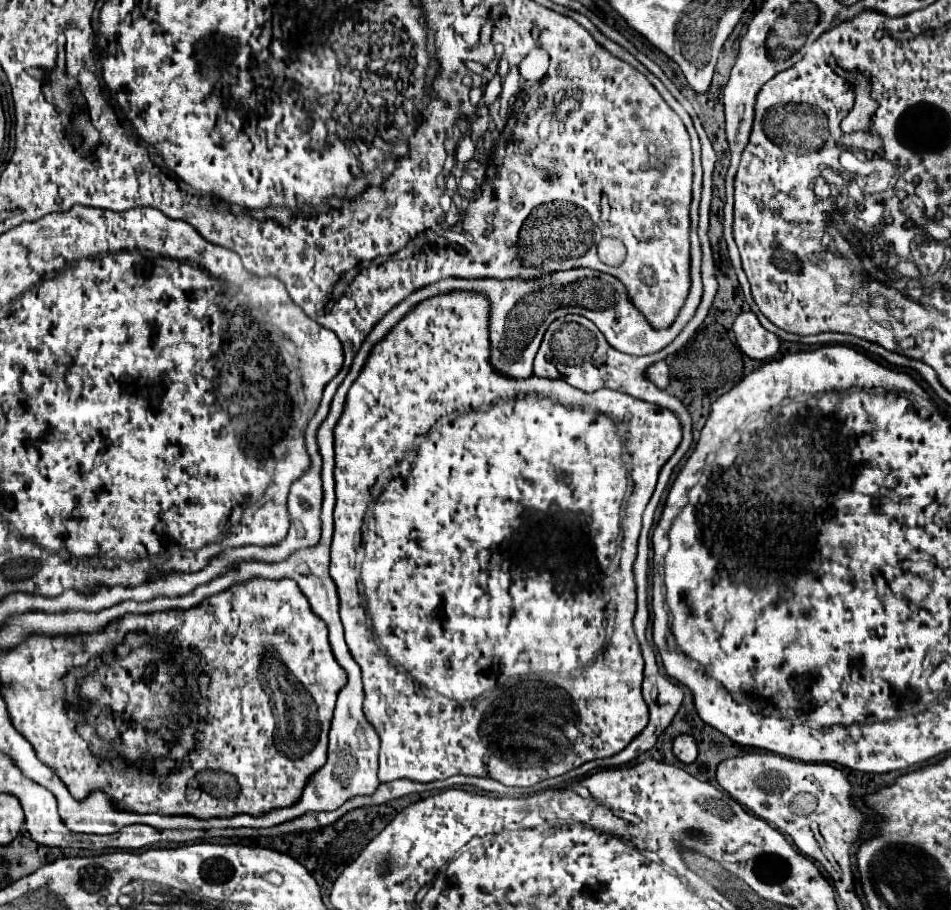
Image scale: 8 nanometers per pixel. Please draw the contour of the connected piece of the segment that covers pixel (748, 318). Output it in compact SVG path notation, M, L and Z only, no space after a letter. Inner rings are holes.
M753 311L741 313L733 323L733 331L735 331L739 349L749 359L757 359L757 361L771 359L779 351L779 345L781 345L779 337L763 329Z

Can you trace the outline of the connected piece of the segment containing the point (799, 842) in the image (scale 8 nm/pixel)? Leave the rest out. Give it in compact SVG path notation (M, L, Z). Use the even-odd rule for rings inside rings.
M749 753L721 761L717 783L751 813L789 835L801 853L815 857L828 873L833 873L829 875L835 877L833 883L841 879L841 873L851 873L849 849L859 839L865 817L851 805L851 783L842 770L831 764L793 761L775 753Z

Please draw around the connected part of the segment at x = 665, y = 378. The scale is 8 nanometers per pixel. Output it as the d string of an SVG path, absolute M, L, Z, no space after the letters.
M659 361L659 363L651 365L651 367L647 369L647 377L649 377L659 389L665 389L665 387L669 385L669 367L667 367L667 363Z

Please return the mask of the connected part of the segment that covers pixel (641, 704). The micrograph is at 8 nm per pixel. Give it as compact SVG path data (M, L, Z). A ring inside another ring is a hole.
M449 291L449 293L441 293L441 295L435 295L435 297L431 297L431 299L427 299L427 301L421 301L421 303L417 303L417 307L415 307L415 311L409 311L409 315L405 315L405 319L401 319L401 323L397 323L397 327L393 327L393 331L389 331L389 335L385 335L385 337L383 337L383 339L381 339L381 341L379 341L379 343L377 343L377 345L375 345L375 349L373 349L373 351L371 351L371 355L369 355L369 357L367 357L367 361L365 361L365 365L363 365L363 369L361 369L361 373L359 373L359 377L357 377L357 379L355 379L355 383L353 383L353 385L351 385L351 389L349 389L349 393L347 393L347 401L345 401L345 409L343 409L343 415L341 415L341 419L339 419L339 421L337 421L337 425L335 425L335 429L333 429L333 437L335 437L335 471L333 471L333 475L335 475L335 495L337 495L337 503L335 503L335 511L333 511L333 543L331 543L331 565L329 565L329 571L343 571L343 561L341 561L341 559L355 559L355 551L357 551L357 549L359 549L359 545L361 545L361 543L365 543L365 557L363 557L363 561L361 561L361 567L359 567L359 583L361 583L361 595L363 595L363 599L365 599L365 613L367 613L367 615L369 615L369 621L371 621L371 627L373 627L373 635L375 635L375 637L377 637L377 639L345 639L345 641L347 641L347 645L349 645L349 651L351 651L351 655L353 655L353 659L355 659L355 661L357 661L357 665L359 665L359 667L361 667L361 671L363 671L363 685L365 685L365 701L363 701L363 711L365 711L365 719L369 719L369 723L371 723L371 725L373 725L373 727L375 727L375 731L377 731L377 735L379 735L379 739L381 739L381 751L379 751L379 775L377 775L377 777L379 777L379 783L391 783L391 781L395 781L395 779L409 779L409 781L415 781L415 783L431 783L431 781L437 781L437 779L447 779L447 777L453 777L453 775L475 775L475 777L489 777L489 779L493 779L493 781L499 781L499 783L503 783L503 785L507 785L507 787L529 787L529 785L535 785L535 783L539 783L539 781L543 781L543 779L549 779L549 777L559 777L559 775L563 775L563 773L567 773L567 771L571 771L571 769L577 769L577 767L581 767L581 765L583 765L583 763L587 763L587 761L595 761L595 759L603 759L603 757L611 757L611 755L617 755L617 753L621 753L621 751L623 751L623 749L625 749L625 747L627 747L627 745L629 745L629 743L631 743L631 741L633 741L633 739L635 739L635 737L637 737L637 735L639 735L639 733L641 733L641 731L643 731L643 729L645 729L645 727L647 727L647 719L649 719L649 711L647 711L647 709L645 709L645 707L647 707L647 703L645 703L645 701L643 701L643 697L641 697L641 681L643 681L643 655L641 655L641 649L639 649L639 639L637 639L637 635L635 635L635 631L633 631L633 615L635 615L635 607L637 607L637 591L635 591L635 585L629 585L629 583L635 583L635 577L633 577L633 563L635 563L635 557L637 557L637 539L639 539L639 531L641 531L641 515L643 515L643 509L645 509L645 507L647 507L647 503L649 503L649 499L651 499L651 495L653 495L653 491L655 491L655 485L657 485L657 475L659 475L659 471L661 471L661 467L663 467L663 465L665 465L665 463L667 463L667 461L669 461L669 457L671 457L671 455L673 455L673 451L675 451L675 449L677 449L677 447L679 447L679 443L681 443L681 423L679 423L679 417L677 417L677 413L675 413L675 411L669 411L669 409L665 409L665 407L657 407L657 405L653 405L653 403L647 403L647 401L639 401L639 399L635 399L635 397L629 397L629 395L625 395L625 393L617 393L617 391L609 391L609 389L601 389L601 391L593 391L593 393L583 393L583 391L577 391L577 389L573 389L573 387L569 387L569 385L567 385L567 383L565 383L565 381L563 381L563 379L545 379L545 377L537 377L537 375L531 375L531 377L529 377L529 379L505 379L505 377L503 377L503 375L497 375L497 373L495 373L495 371L493 371L493 367L491 367L491 365L489 365L489 363L487 363L487 361L489 361L489 347L491 347L491 341L489 341L489 315L491 315L491 303L489 303L489 299L487 299L487 295L483 295L483 293L477 293L477 291L475 291L475 293L469 293L469 291ZM519 392L523 392L523 393L524 393L524 394L526 394L526 395L523 395L523 397L515 397L515 395L516 395L516 394L518 394L518 393L519 393ZM571 407L589 407L589 409L597 409L597 411L601 411L601 413L607 413L607 415L597 415L597 411L577 411L577 409L571 409ZM609 415L611 415L611 417L613 417L613 419L625 419L625 421L627 421L627 419L629 419L629 443L627 443L627 451L629 451L629 455L631 455L631 471L633 471L633 481L635 481L635 489L633 489L633 493L631 493L631 497L629 497L629 501L627 501L627 505L625 505L625 513L623 513L623 541L621 541L621 567L619 567L619 577L617 577L617 581L615 581L615 597L619 597L619 601L617 601L617 617L615 617L615 631L613 631L613 637L611 637L611 639L609 639L609 641L607 641L607 631L605 631L605 627L607 627L607 613L605 613L605 609L607 609L607 603L609 603L609 581L607 581L607 575L605 575L605 571L607 571L607 567L609 567L609 563L611 563L611 559L613 559L613 557L615 557L615 539L617 539L617 537L619 537L619 531L621 531L621 517L619 517L619 513L621 513L621 503L623 503L623 497L625 497L625 493L627 493L627 487L629 487L629 481L627 481L627 467L625 467L625 461L623 461L623 459L621 459L621 455L623 455L623 447L625 447L625 441L623 441L623 437L621 437L621 433L619 433L619 431L617 431L617 423L615 423L615 421L613 421L613 419L609 419ZM381 471L387 471L387 473L389 473L389 475L387 475L387 479L385 479L385 481L383 481L383 487L381 487L381 493L379 493L379 499L377 499L377 501L375 501L375 503L373 503L373 507L371 507L371 517L369 517L369 521L367 521L367 533L365 533L365 535L363 535L363 533L361 533L361 521L363 521L363 519L365 519L365 513L367 513L367 505L369 505L369 501L371 501L371 497L369 497L369 487L371 487L371 485L373 485L373 483L375 483L375 479L377 479L377 475L379 475L379 473L381 473ZM579 669L581 669L581 675L579 675L579 679L575 679L575 681L573 681L573 697L569 697L569 705L567 705L567 701L555 701L555 693L549 693L549 695L521 695L521 705L519 705L519 711L517 711L517 715L515 715L515 721L517 721L517 723L523 723L523 725L525 725L525 729L493 729L493 725L491 725L491 729L489 729L489 735L483 735L483 727L481 727L481 721L483 721L483 715L485 715L485 711L487 711L487 713L489 713L489 709L485 709L485 707L487 707L487 703L481 703L481 701L477 701L477 699L479 699L479 697L481 697L481 695L483 695L483 693L485 693L485 691L491 691L491 689L495 689L495 687L497 687L497 685L503 685L503 683L505 683L505 681L507 681L507 679L509 679L509 677L517 677L517 675L527 675L527 673L553 673L553 675L557 675L557 673L559 673L559 675L569 675L569 671L579 671Z

